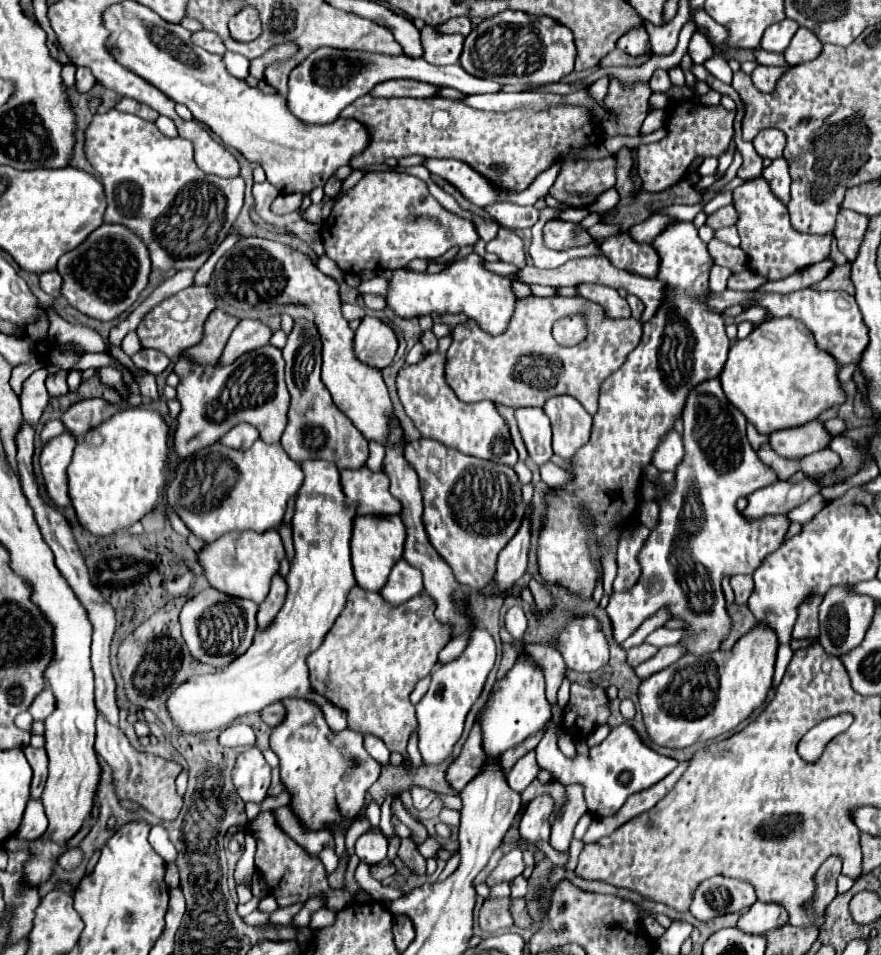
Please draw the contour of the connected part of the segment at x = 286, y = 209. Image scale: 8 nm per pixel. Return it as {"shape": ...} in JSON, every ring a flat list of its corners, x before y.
{"shape":[[294,193,294,195,278,195,274,201,272,201,272,213,276,215,286,215,286,213,292,213,300,207,302,203,302,193]]}

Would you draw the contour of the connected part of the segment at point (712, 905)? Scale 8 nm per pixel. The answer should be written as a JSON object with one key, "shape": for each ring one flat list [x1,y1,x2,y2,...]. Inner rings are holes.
{"shape":[[712,877,696,887,690,913,700,921,708,921,716,915,748,909,754,901,756,895,750,883,730,877]]}

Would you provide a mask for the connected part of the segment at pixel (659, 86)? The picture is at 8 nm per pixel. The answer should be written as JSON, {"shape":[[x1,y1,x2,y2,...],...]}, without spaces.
{"shape":[[656,69,652,79,650,79,650,89,656,91,656,93,664,93,670,89,670,77,664,69]]}

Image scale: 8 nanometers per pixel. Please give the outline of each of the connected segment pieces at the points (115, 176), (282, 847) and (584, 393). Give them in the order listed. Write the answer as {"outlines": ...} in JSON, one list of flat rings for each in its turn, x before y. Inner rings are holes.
{"outlines":[[[108,111,104,115,96,115,92,125,86,131,86,157,92,167,100,173,100,181,106,193,106,213,104,223,120,223,126,225,132,233,136,233,142,243,150,251,152,271,198,271,208,257,218,249,218,245,228,235,234,225,242,203,244,203,244,181,242,177,222,179,216,175,208,175,194,163,192,143,182,137,166,137,162,135,154,123,142,121,136,115]],[[262,811,252,823,248,823,252,829,258,851,256,851,256,869,266,877,268,893,272,893,278,901,278,907,288,907,292,903,304,903,310,895,324,893,326,895,326,907,332,911,340,911,352,903,352,895,344,889,332,889,326,881,326,869,322,861,316,855,310,855,304,847,300,847,292,837,286,835,286,831,276,823,276,817,272,811]],[[526,297,516,301,516,311,510,321,510,327,506,333,492,337,484,333,474,321,466,321,464,325,454,327,452,335,452,345,446,353,446,381,452,387,452,391,466,403,476,403,476,401,494,401,502,405,510,405,514,409,520,407,542,407,550,397,556,395,572,395,576,397,582,407,594,415,598,409,598,391,602,381,612,375,620,365,626,361,628,353,640,343,642,335,642,323,628,317,628,319,612,319,602,313,600,305,594,305,586,301,584,297],[582,313,586,317,586,341,574,345,574,347,560,347,554,337,552,337,552,325,554,321]]]}

